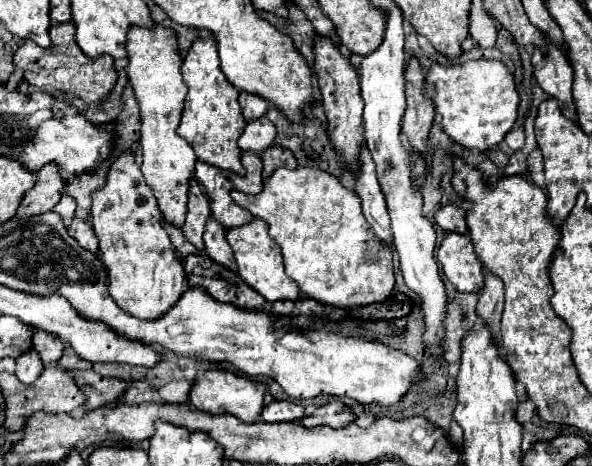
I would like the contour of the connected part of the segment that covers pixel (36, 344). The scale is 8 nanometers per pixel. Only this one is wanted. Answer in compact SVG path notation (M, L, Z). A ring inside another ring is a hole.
M35 331L31 343L33 343L33 349L41 355L43 363L57 361L63 353L61 339L57 335L51 335L51 333L45 333L45 331Z

